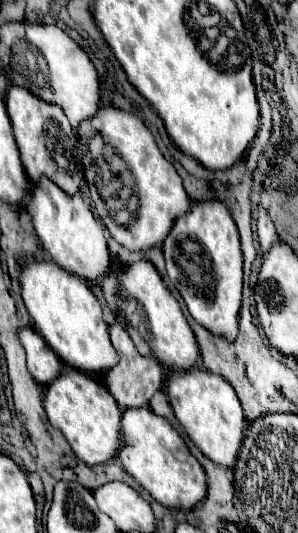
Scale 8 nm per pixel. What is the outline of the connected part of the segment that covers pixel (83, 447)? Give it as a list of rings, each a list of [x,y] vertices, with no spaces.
[[[66,369],[58,379],[54,379],[44,393],[44,409],[48,413],[50,423],[60,429],[70,443],[72,451],[86,465],[102,465],[114,459],[122,447],[122,425],[120,425],[120,409],[110,391],[100,385],[90,375]]]

